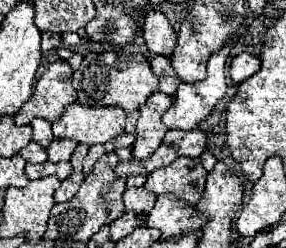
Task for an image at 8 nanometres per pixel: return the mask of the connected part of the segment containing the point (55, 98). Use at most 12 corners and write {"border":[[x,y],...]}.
{"border":[[54,61],[16,123],[56,121],[74,101],[72,67]]}

